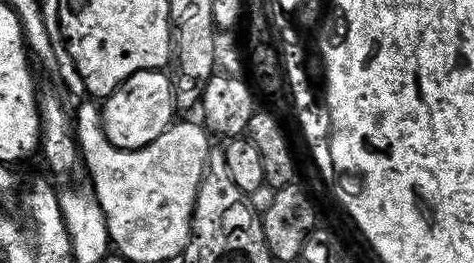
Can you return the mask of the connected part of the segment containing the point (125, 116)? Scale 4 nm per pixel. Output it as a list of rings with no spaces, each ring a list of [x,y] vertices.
[[[165,70],[145,71],[136,73],[124,81],[116,93],[112,93],[110,98],[105,100],[102,112],[102,128],[112,141],[112,145],[121,151],[135,151],[144,149],[156,141],[173,127],[176,122],[176,110],[174,106],[174,81]]]

